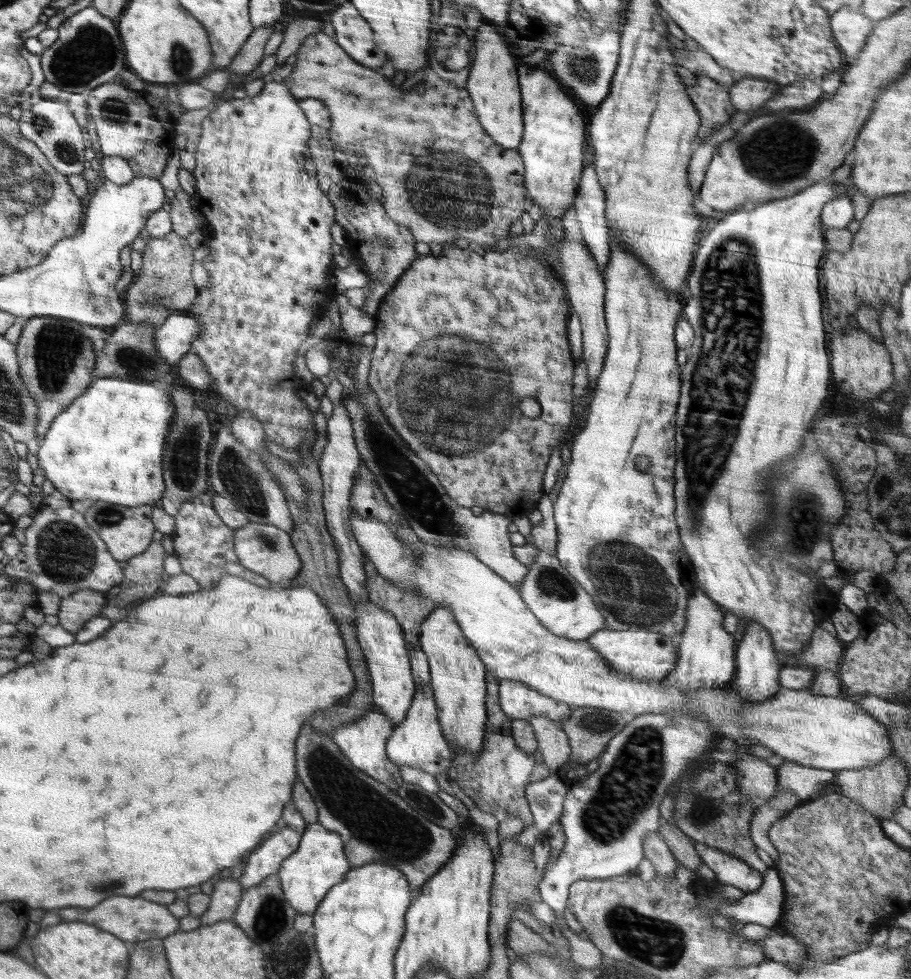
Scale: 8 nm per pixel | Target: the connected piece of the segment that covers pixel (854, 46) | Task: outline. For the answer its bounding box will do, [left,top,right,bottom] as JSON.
[829,6,874,64]

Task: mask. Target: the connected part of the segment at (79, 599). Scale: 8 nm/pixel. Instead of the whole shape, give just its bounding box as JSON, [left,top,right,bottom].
[59,590,106,634]

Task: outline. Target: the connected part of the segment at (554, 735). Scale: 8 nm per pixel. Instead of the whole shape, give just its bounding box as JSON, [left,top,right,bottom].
[529,714,571,772]

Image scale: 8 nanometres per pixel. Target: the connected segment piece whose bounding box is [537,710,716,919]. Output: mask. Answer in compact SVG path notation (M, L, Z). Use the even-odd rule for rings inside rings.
M669 710L663 714L639 714L616 735L601 754L598 770L584 780L568 785L559 821L566 836L564 848L554 863L546 865L546 872L538 883L542 902L546 902L562 919L569 897L569 886L582 879L605 879L636 870L645 857L643 838L648 833L659 835L658 807L664 795L672 795L686 771L694 770L697 760L713 751L716 736L707 722L694 718L693 714Z

